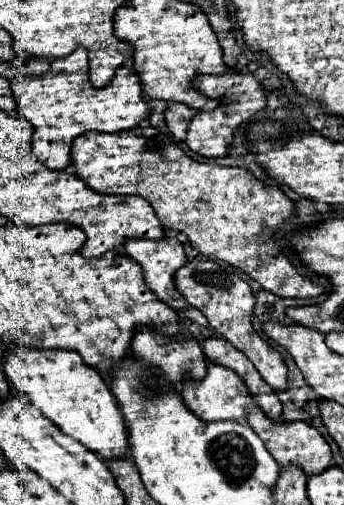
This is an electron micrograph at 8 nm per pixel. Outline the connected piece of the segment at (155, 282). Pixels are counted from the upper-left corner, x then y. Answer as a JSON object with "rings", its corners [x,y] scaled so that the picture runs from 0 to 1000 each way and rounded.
{"rings":[[[477,469],[465,477],[384,473],[360,481],[360,493],[413,525],[419,552],[459,592],[506,608],[506,541],[541,521],[529,481],[500,469]]]}

